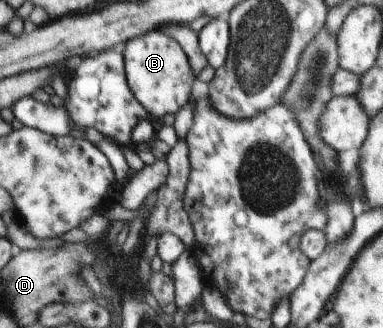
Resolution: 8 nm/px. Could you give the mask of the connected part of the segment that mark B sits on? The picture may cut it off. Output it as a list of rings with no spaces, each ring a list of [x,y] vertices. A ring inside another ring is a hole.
[[[156,29],[131,39],[122,47],[125,55],[127,78],[134,92],[134,95],[142,102],[142,105],[150,112],[152,119],[162,119],[166,115],[173,113],[176,115],[184,106],[191,102],[192,87],[198,77],[195,75],[194,68],[189,60],[189,55],[185,48],[178,43],[172,36],[160,32]]]

